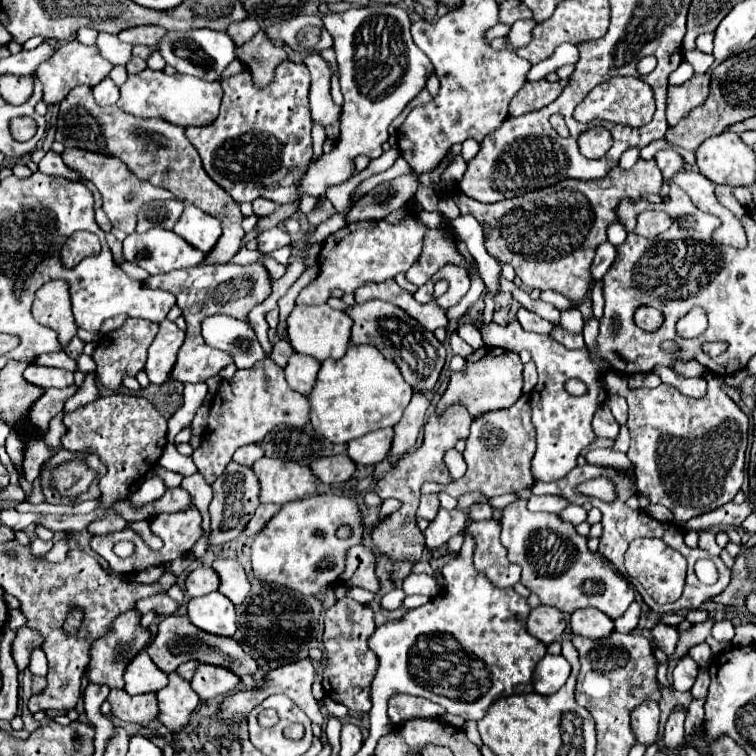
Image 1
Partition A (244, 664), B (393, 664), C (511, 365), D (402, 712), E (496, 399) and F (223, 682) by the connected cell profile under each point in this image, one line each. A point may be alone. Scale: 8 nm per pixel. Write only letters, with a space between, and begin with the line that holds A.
A
B
C E
D
F

